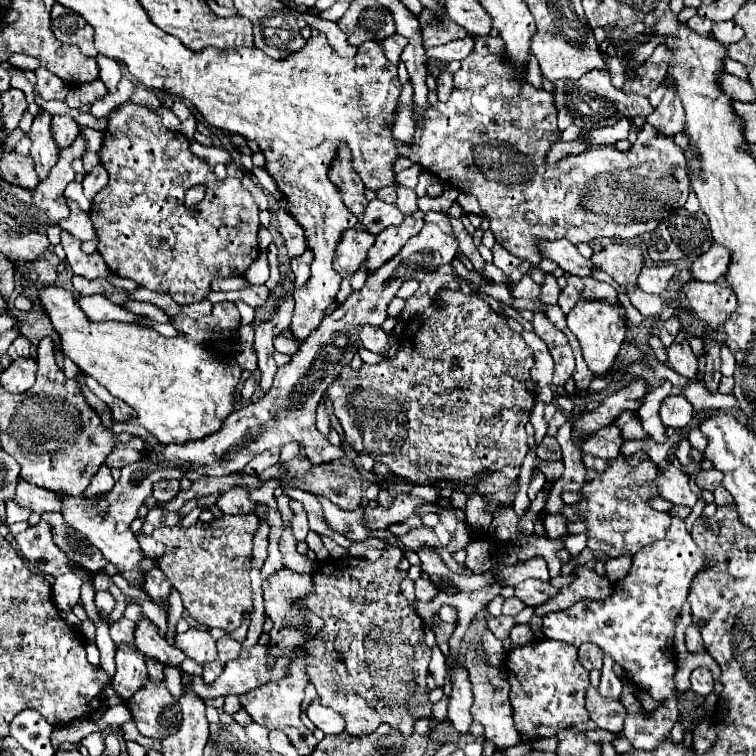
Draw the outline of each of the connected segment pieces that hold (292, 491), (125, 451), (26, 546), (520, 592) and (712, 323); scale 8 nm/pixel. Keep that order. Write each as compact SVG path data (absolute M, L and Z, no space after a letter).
M282 487L284 493L291 499L302 503L308 517L310 529L319 535L331 537L348 553L351 542L340 533L332 530L325 522L321 503L313 494L297 488Z
M131 439L129 443L121 443L119 447L115 447L113 449L113 453L107 457L107 467L117 467L117 469L121 469L121 467L125 467L125 465L129 465L129 463L133 463L133 461L139 461L141 459L141 455L143 455L143 447L145 447L145 443L143 443L143 439Z
M43 521L37 525L31 525L27 531L19 533L15 537L17 545L21 547L23 557L41 573L45 575L63 575L73 569L83 569L81 563L73 563L67 559L67 555L53 543L51 527L47 527Z
M541 579L521 581L513 589L515 589L517 599L521 599L525 605L533 605L533 607L543 605L547 599L551 599L559 593L559 589L549 585L549 581L541 581Z
M725 277L717 279L715 283L689 279L679 293L689 315L705 323L705 327L721 329L727 321L727 315L731 315L731 311L737 307L735 295L731 295L731 287L727 287Z

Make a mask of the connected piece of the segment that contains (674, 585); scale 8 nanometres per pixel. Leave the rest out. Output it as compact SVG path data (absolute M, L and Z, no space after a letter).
M679 517L671 519L671 527L667 531L667 537L663 541L657 541L653 545L643 547L643 551L637 551L633 555L633 565L631 571L627 573L625 579L617 581L613 587L613 593L605 599L605 601L579 601L573 607L565 609L565 611L555 611L555 613L547 613L543 615L543 633L549 639L557 639L557 641L567 641L575 647L579 647L581 643L589 641L595 643L603 649L603 653L611 655L615 659L617 665L623 667L625 677L637 685L639 689L647 691L655 701L663 703L659 707L655 707L649 712L649 716L642 714L627 714L623 725L623 735L631 741L633 749L643 749L643 751L651 751L655 749L659 743L663 743L665 739L669 739L671 727L678 720L678 701L677 691L675 691L675 683L673 683L673 675L677 671L677 663L675 663L675 651L673 651L673 629L675 629L675 619L679 617L681 605L685 603L687 595L689 595L689 587L691 581L695 579L697 571L705 569L705 557L699 551L699 547L693 543L685 521Z

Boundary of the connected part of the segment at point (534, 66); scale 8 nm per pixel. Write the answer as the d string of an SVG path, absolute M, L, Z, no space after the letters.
M530 53L527 65L526 80L534 87L542 88L542 72L536 57L532 53Z

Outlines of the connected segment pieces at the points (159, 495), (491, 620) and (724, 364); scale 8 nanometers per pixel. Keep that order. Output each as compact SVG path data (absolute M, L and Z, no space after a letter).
M161 479L153 487L153 497L157 501L171 501L179 493L179 481L177 479Z
M487 615L487 623L489 623L491 633L501 641L505 641L509 637L511 629L517 625L515 617L491 617L491 615Z
M723 345L721 347L721 373L723 375L733 375L735 369L735 357L731 355L731 351Z

